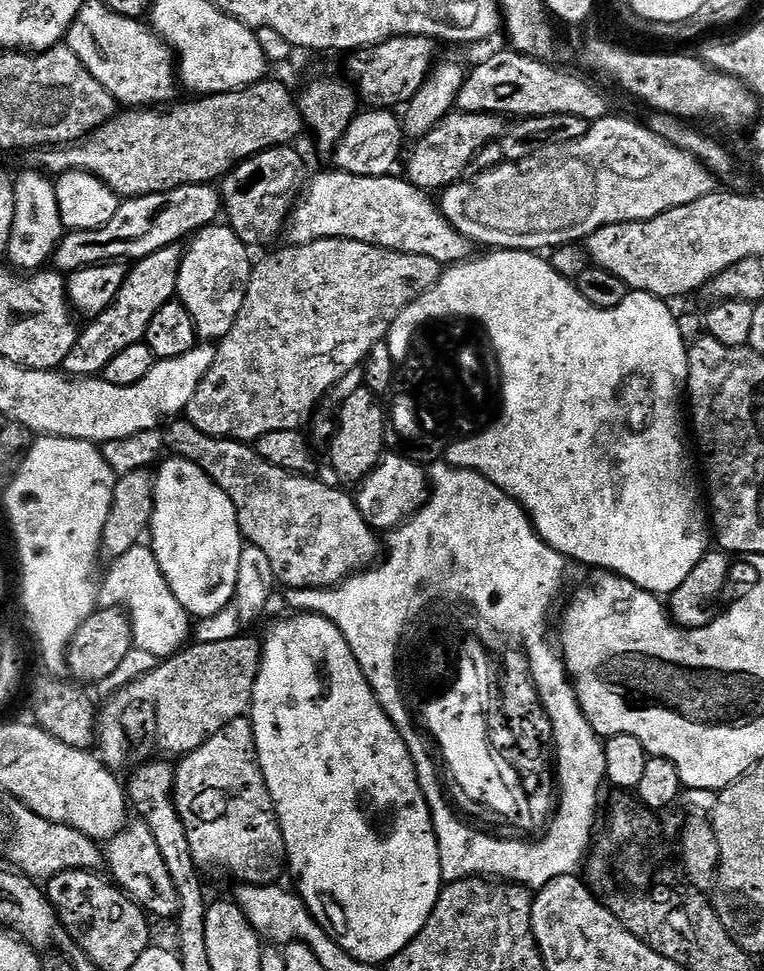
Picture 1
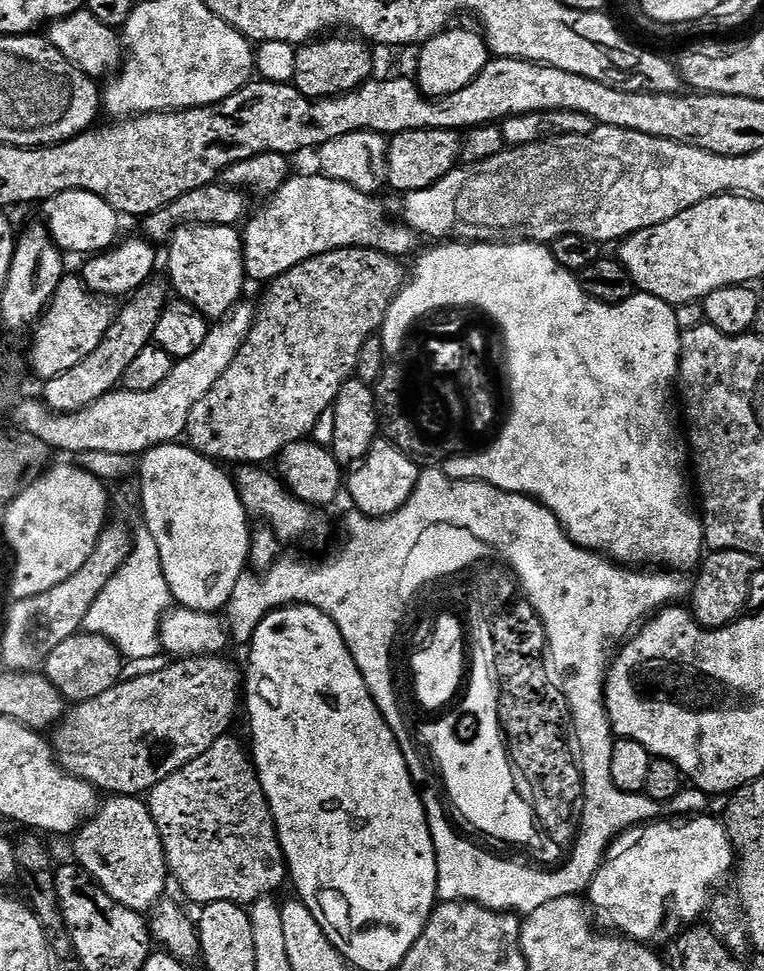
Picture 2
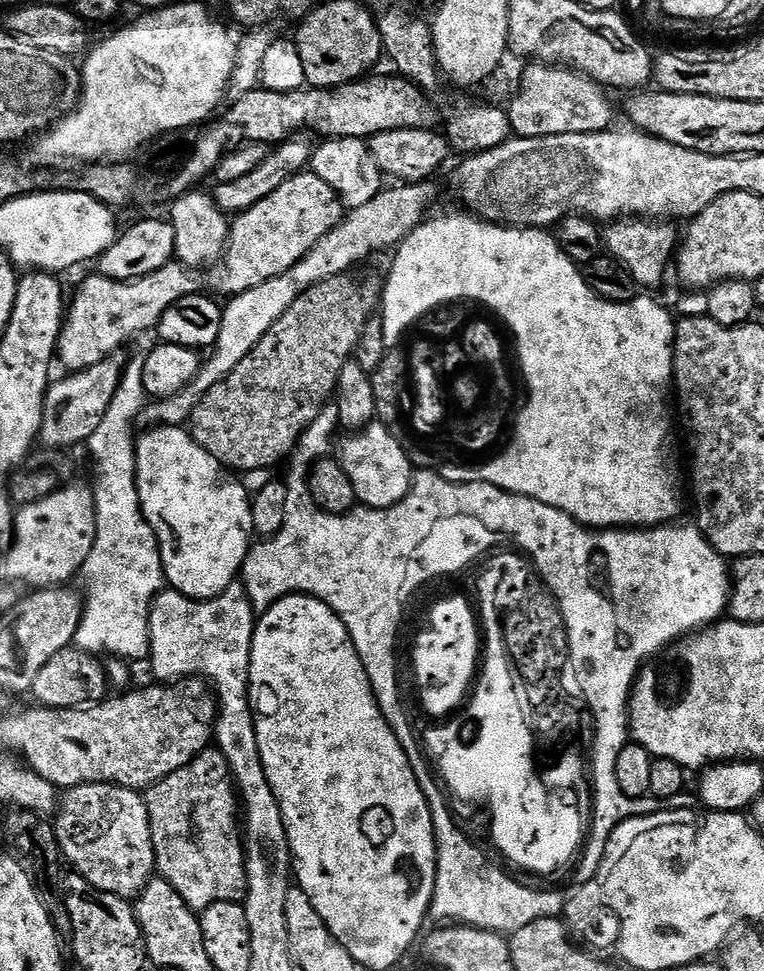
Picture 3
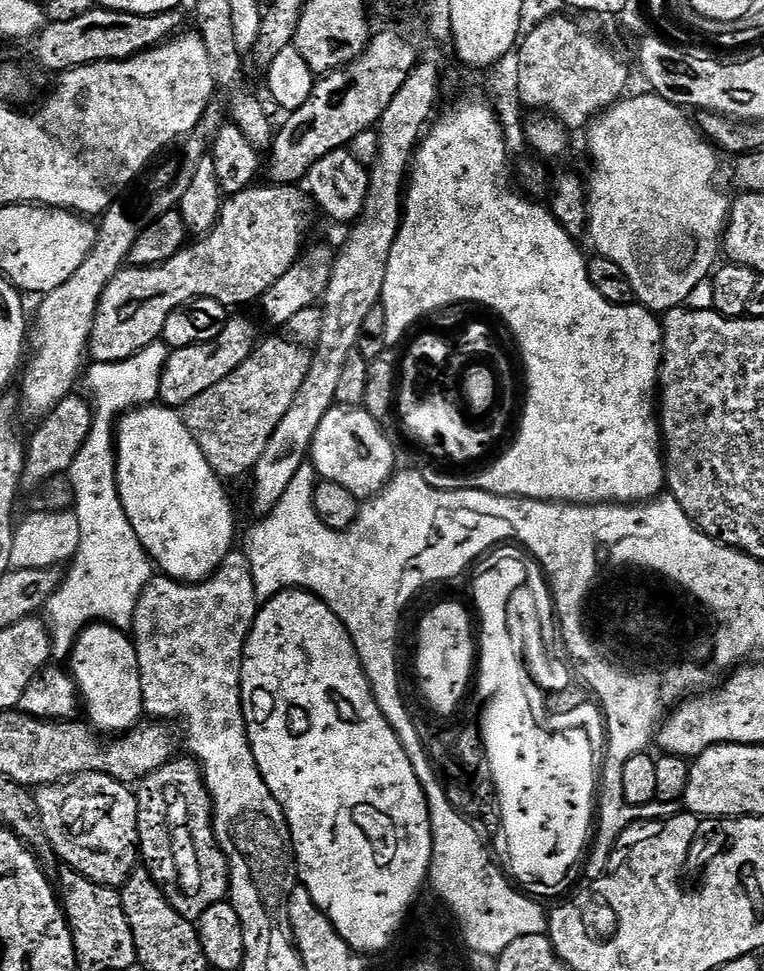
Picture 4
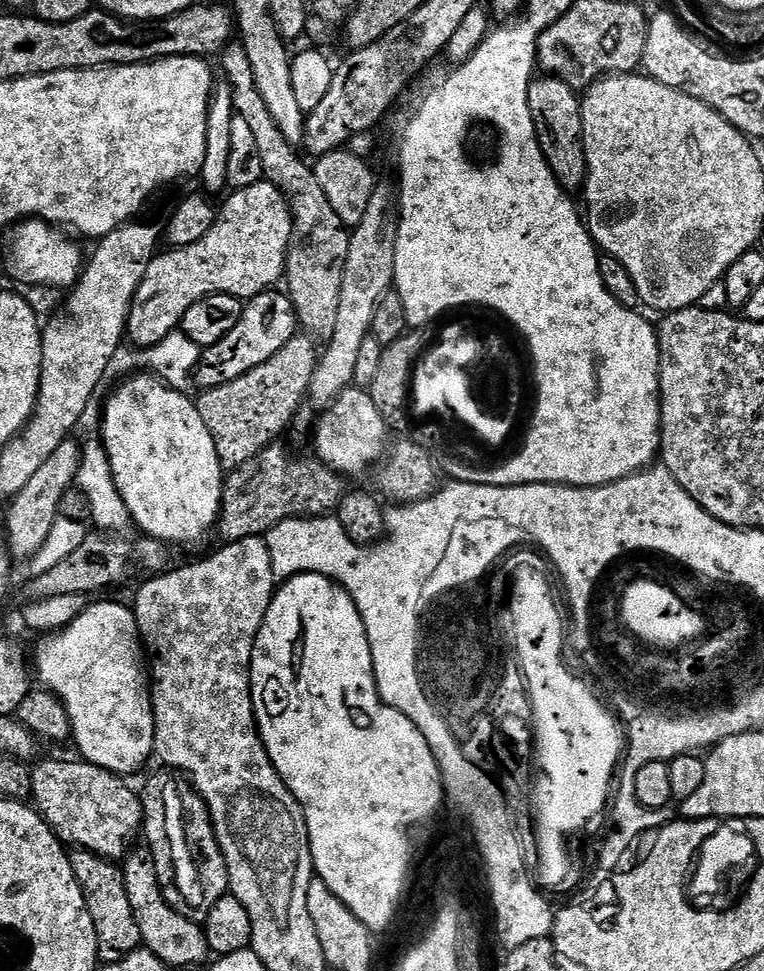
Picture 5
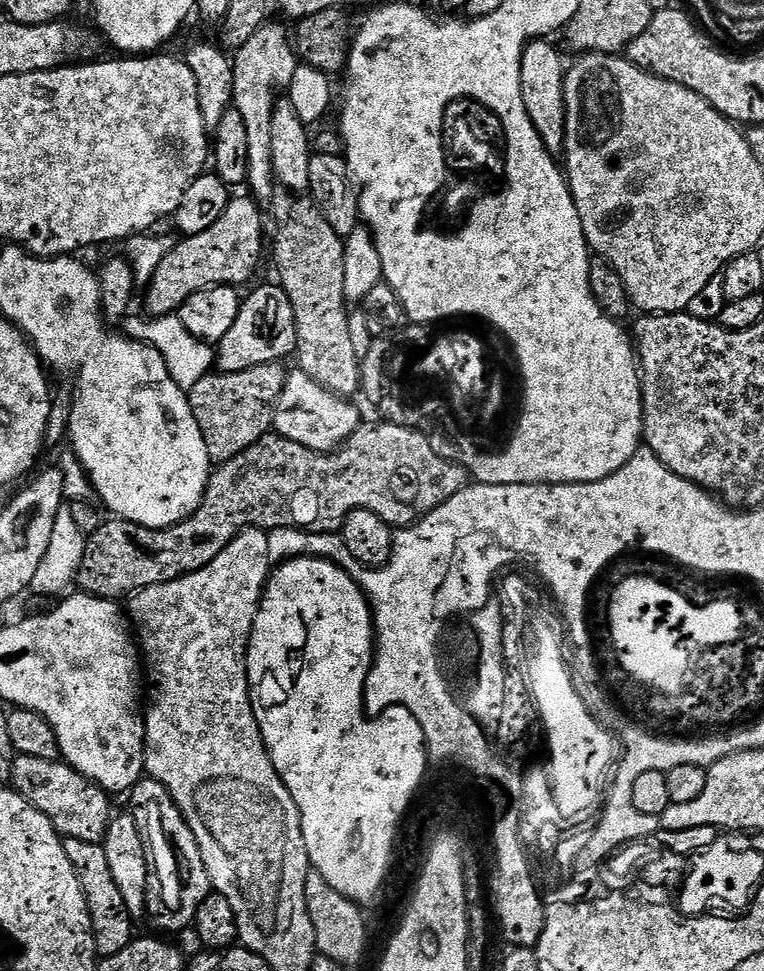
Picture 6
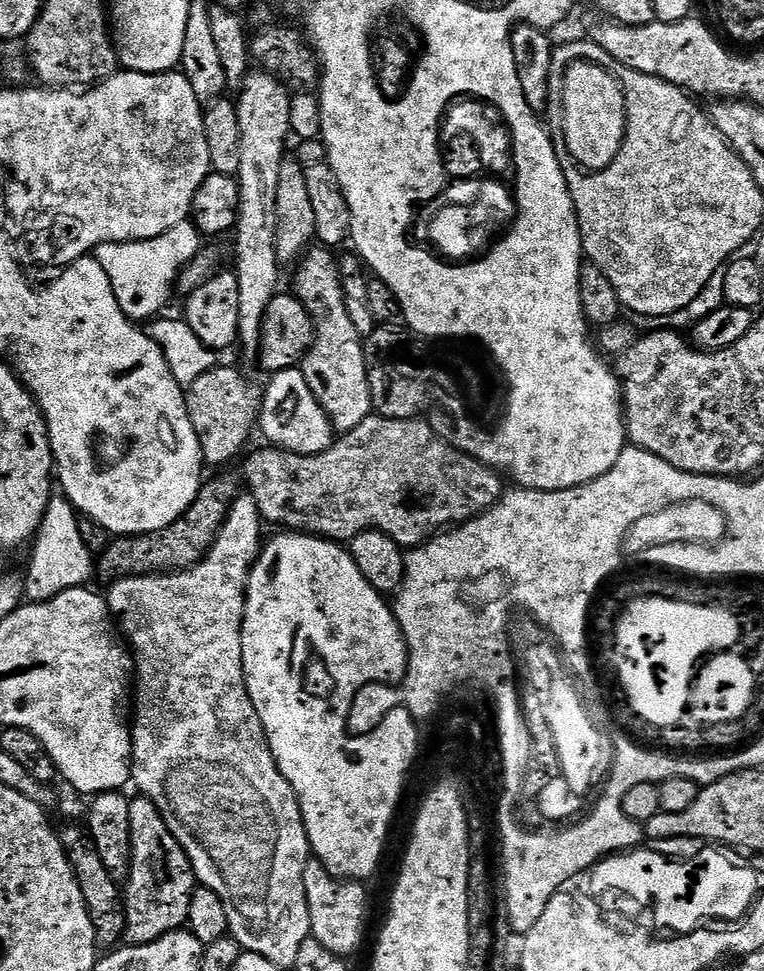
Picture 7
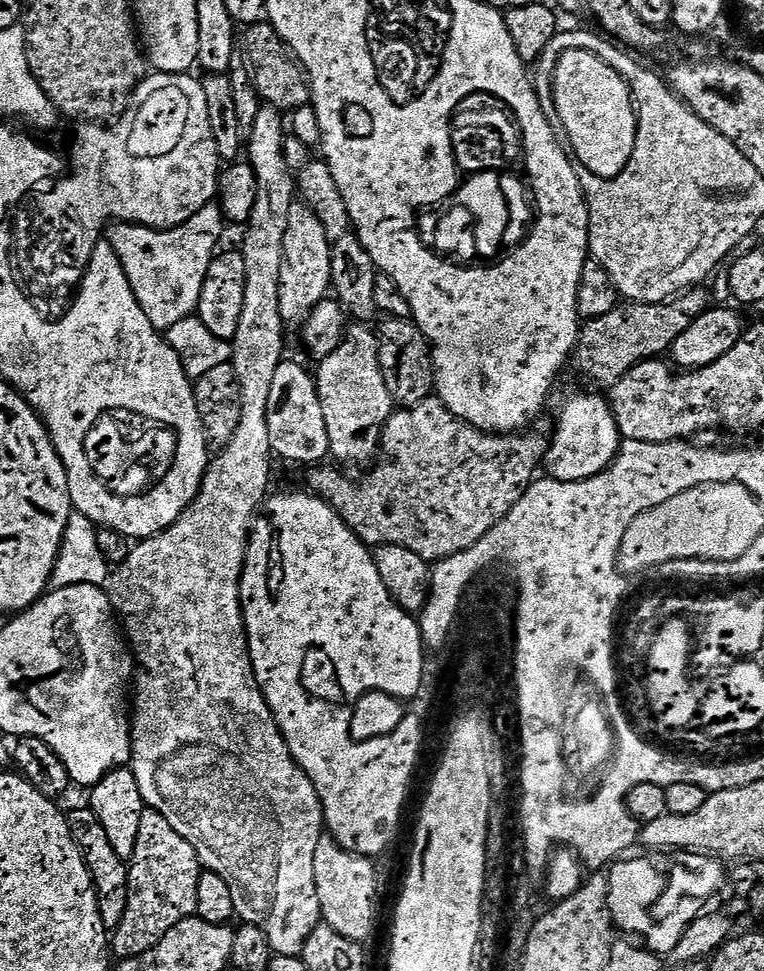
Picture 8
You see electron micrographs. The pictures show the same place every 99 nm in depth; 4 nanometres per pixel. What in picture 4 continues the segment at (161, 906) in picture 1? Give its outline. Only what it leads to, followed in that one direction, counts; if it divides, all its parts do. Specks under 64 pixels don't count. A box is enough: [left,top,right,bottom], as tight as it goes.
[34,772,141,889]

